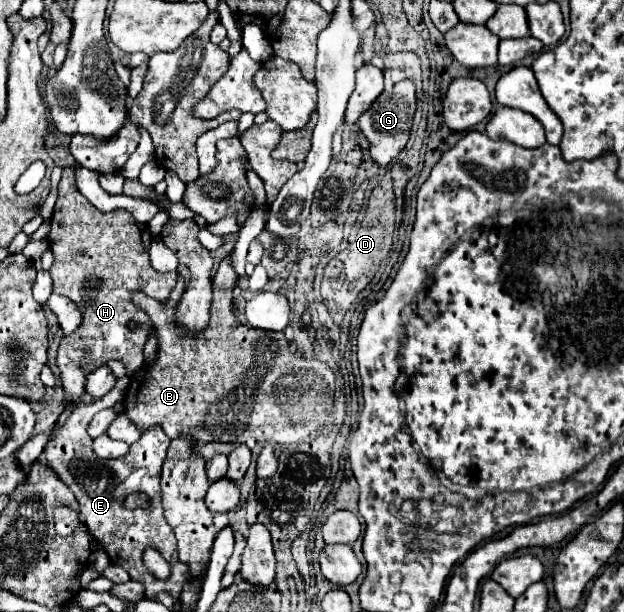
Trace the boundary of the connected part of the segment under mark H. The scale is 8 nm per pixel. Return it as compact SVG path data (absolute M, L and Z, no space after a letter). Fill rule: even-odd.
M72 167L64 169L50 225L48 241L54 253L50 275L54 281L54 293L68 295L84 311L84 323L72 335L64 335L58 349L58 369L64 383L64 395L66 401L72 403L84 395L84 379L88 373L110 359L122 361L128 377L142 367L144 345L154 323L148 313L132 301L132 293L140 291L166 303L178 281L178 273L152 271L148 259L152 235L148 227L138 223L126 209L102 213L92 207L92 203L76 191ZM130 323L136 323L140 329L130 329Z

